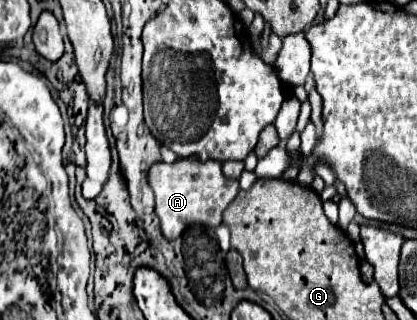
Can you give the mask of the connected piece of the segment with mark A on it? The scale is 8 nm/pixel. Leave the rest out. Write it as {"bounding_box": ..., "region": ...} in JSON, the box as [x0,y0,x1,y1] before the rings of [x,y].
{"bounding_box":[148,156,238,240],"region":[[[198,156],[178,158],[172,164],[154,162],[148,170],[148,184],[156,196],[156,214],[166,240],[180,238],[182,232],[192,224],[202,224],[208,228],[220,226],[224,208],[238,192],[238,180],[226,178],[220,162],[202,162]]]}

